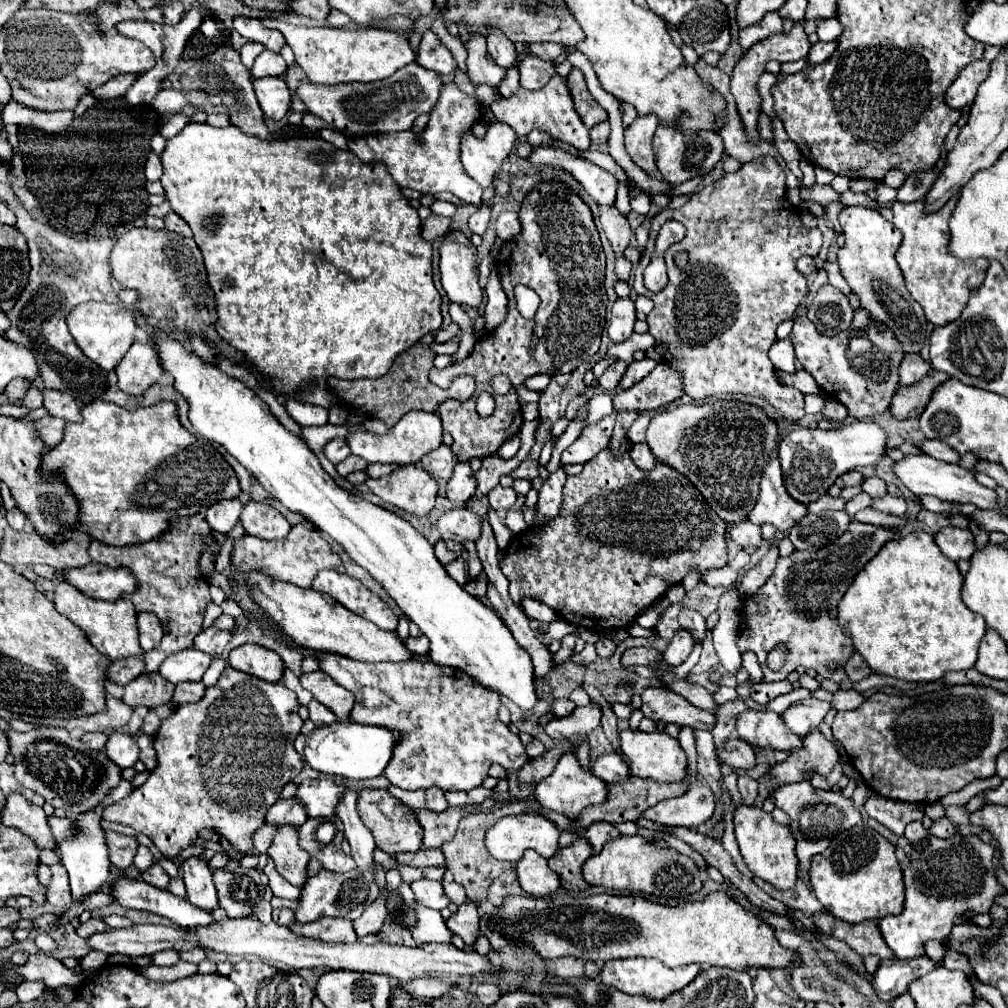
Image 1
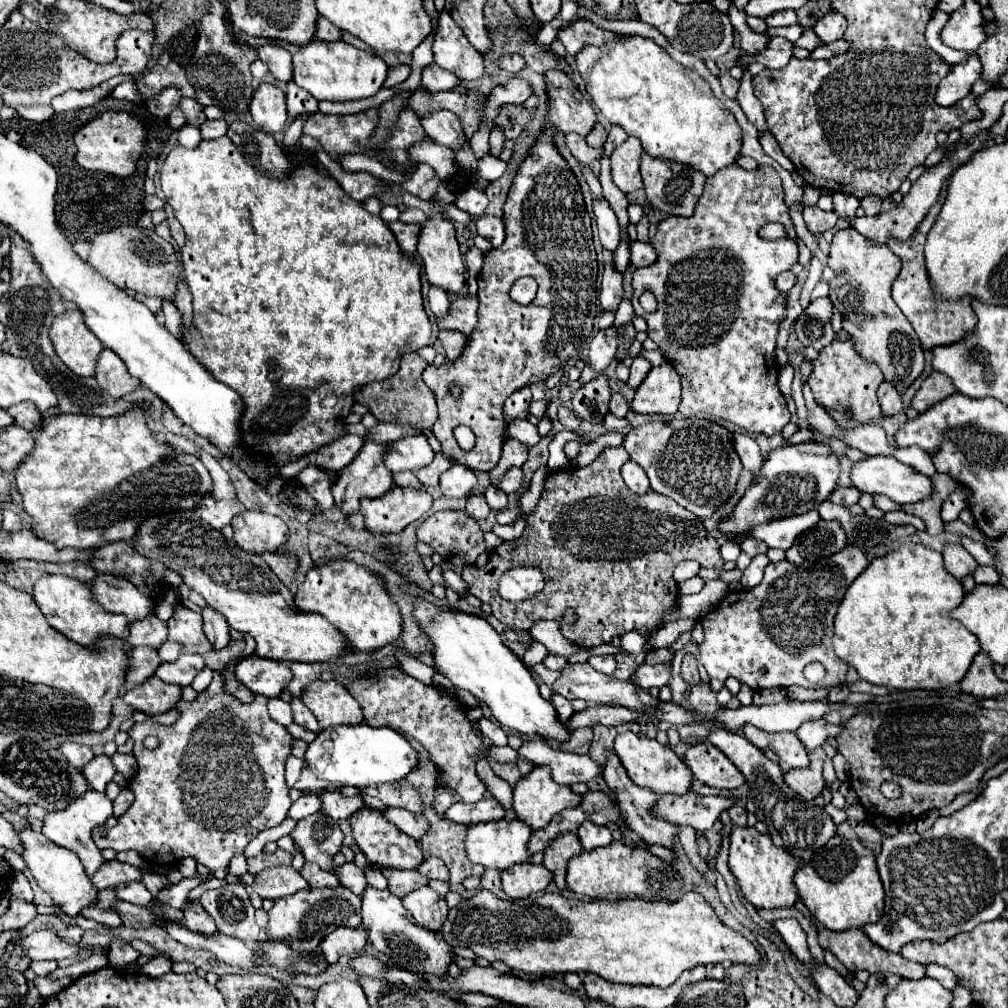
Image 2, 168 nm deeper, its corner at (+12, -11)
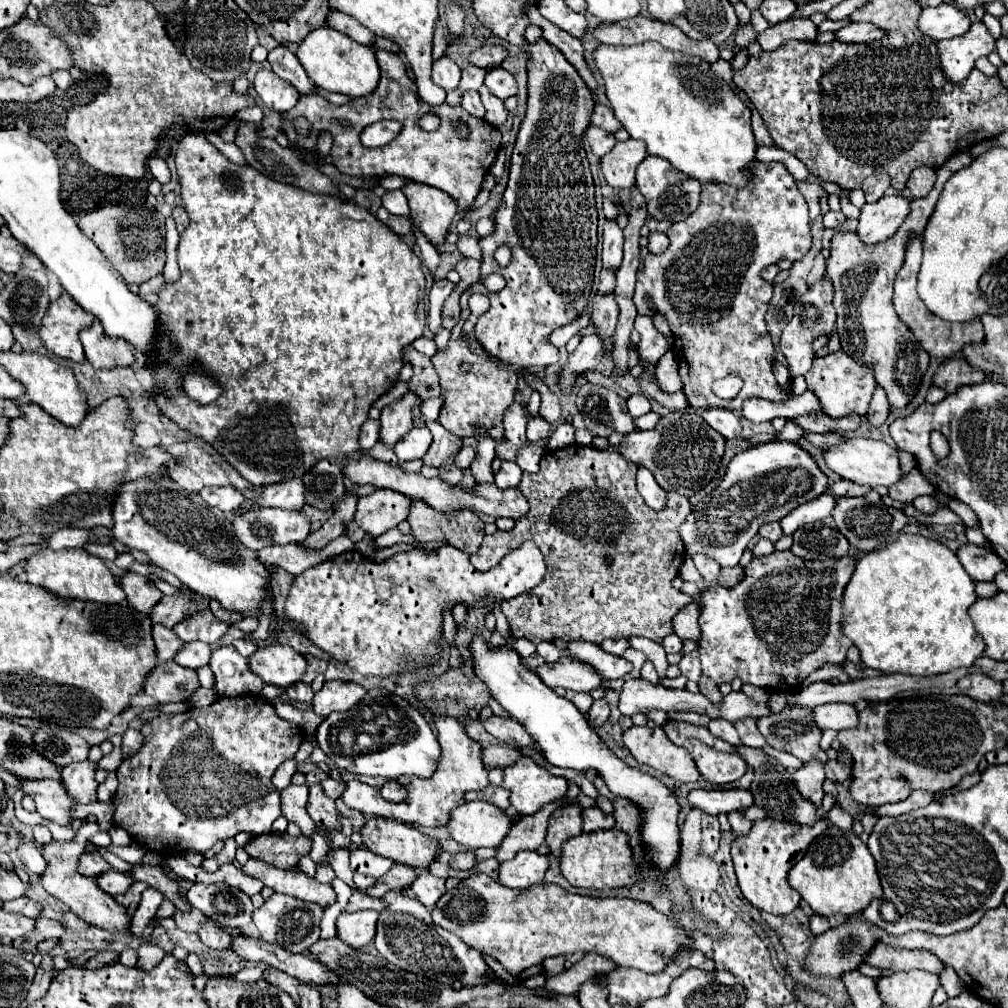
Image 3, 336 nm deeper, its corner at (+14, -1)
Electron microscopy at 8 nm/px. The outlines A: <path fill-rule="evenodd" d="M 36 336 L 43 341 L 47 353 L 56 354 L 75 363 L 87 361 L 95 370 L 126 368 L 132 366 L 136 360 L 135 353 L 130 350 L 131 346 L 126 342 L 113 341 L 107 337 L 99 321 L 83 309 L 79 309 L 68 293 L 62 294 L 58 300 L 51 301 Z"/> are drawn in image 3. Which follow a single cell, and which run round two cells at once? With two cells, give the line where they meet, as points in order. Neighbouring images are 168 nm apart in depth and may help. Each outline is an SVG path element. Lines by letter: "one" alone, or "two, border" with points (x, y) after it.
A: two, border (95, 321), (79, 334), (82, 349), (87, 360)

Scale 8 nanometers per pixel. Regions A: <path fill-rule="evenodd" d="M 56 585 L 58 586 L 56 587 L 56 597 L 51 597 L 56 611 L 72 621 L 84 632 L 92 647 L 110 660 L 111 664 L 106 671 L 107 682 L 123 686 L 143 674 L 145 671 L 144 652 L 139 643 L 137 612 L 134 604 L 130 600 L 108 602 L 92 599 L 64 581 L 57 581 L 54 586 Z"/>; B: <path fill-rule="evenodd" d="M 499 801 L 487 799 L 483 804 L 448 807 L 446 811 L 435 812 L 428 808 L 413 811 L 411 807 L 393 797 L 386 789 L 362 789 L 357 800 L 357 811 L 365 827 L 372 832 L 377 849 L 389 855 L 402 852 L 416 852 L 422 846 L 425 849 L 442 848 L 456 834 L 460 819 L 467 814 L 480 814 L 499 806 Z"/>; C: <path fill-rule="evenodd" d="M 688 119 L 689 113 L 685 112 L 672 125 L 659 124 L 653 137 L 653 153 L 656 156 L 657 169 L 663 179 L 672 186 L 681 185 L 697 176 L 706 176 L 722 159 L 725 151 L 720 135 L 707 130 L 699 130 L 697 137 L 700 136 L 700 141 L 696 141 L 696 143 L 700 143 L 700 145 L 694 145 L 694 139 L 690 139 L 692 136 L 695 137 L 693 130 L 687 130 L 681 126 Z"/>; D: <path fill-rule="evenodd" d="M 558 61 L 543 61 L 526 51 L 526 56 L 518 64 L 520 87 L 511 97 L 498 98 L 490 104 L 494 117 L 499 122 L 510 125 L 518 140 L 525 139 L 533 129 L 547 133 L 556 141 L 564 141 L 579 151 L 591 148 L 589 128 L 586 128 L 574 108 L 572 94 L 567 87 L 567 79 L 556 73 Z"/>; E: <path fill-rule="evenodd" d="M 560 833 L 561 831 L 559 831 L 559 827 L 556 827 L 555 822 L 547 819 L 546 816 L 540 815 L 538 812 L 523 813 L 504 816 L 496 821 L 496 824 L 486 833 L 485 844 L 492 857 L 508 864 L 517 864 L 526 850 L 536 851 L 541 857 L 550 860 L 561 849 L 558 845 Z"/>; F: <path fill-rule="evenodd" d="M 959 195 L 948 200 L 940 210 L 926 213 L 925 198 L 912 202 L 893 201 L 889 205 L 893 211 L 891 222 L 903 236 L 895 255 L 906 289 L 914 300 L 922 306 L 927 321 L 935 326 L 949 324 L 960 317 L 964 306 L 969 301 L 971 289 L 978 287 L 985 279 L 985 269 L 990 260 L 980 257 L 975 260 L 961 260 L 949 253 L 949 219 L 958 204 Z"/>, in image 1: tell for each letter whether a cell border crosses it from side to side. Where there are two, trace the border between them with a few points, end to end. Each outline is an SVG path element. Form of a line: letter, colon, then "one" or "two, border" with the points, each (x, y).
A: two, border (142, 658), (129, 656), (111, 662)
B: two, border (415, 811), (416, 820), (422, 830), (423, 845)
C: one
D: two, border (556, 74), (540, 88), (529, 89), (520, 87)
E: one
F: one

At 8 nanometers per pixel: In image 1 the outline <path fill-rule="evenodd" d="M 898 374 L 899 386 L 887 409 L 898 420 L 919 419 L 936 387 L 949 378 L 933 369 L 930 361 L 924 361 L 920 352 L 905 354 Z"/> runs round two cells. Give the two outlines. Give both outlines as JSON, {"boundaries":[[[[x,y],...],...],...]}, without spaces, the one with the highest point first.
{"boundaries":[[[[920,352],[905,354],[898,370],[899,386],[909,386],[917,383],[932,368],[930,361],[922,359]]],[[[931,369],[920,381],[909,386],[898,386],[890,404],[889,413],[896,419],[919,419],[930,397],[938,385],[943,384],[949,376]]]]}

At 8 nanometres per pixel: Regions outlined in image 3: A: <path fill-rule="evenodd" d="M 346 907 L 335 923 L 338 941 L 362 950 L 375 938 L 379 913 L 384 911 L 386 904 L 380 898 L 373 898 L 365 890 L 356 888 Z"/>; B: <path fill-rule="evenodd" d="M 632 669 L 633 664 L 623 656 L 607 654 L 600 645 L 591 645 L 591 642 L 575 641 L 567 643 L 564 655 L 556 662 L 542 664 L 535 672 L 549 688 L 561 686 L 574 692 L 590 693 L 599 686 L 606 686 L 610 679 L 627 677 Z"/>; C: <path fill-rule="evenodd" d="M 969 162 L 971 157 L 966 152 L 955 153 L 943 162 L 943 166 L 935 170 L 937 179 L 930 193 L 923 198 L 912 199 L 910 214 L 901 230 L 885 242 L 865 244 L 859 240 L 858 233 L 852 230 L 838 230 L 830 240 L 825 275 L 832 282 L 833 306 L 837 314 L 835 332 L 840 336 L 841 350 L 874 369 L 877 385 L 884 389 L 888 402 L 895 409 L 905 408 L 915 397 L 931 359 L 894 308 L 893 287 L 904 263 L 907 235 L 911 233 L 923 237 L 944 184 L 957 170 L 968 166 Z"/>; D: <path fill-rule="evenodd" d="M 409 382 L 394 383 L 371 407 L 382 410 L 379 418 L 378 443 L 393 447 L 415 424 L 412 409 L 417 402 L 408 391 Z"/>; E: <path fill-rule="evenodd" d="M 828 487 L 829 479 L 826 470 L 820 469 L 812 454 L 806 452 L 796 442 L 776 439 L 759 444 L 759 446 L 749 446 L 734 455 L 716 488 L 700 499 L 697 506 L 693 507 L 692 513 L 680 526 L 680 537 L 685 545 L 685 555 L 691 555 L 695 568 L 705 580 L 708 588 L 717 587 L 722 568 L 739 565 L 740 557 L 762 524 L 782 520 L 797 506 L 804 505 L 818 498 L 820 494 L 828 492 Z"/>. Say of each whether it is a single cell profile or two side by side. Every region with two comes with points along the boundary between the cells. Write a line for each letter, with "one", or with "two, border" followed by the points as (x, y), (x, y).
A: two, border (345, 911), (373, 909), (378, 913)
B: two, border (564, 654), (587, 662), (606, 681)
C: one
D: two, border (408, 391), (400, 399), (393, 403), (388, 403), (381, 409)
E: two, border (691, 556), (697, 552), (704, 553), (722, 567)

